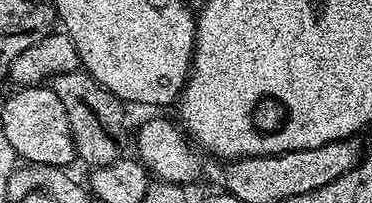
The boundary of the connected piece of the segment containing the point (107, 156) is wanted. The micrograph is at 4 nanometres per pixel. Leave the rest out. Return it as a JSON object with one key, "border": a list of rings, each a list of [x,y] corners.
{"border":[[[82,69],[64,75],[55,75],[49,86],[60,98],[68,114],[70,131],[73,133],[76,158],[89,167],[104,167],[122,158],[124,154],[127,125],[125,105],[113,93],[109,93],[88,71]]]}

